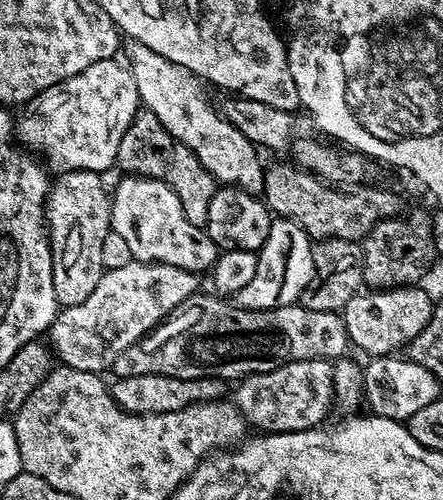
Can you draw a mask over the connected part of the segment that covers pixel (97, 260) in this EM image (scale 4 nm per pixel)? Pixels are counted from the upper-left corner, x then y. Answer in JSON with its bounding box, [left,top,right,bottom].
[46,170,112,308]

